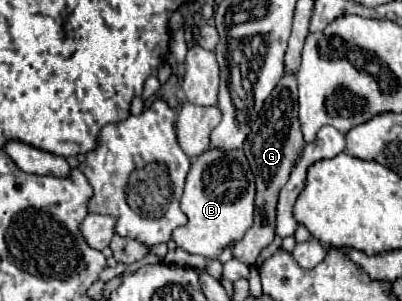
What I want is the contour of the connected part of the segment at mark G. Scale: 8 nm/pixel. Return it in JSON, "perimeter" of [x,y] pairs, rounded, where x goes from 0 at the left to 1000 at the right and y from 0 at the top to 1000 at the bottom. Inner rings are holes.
{"perimeter":[[[711,246],[697,266],[697,279],[677,299],[677,312],[662,326],[657,359],[647,365],[607,472],[607,512],[637,591],[637,704],[632,704],[627,757],[612,771],[612,784],[597,804],[582,811],[582,850],[602,864],[612,884],[632,884],[647,837],[662,817],[672,817],[687,784],[687,664],[697,625],[716,605],[731,538],[746,525],[756,485],[761,472],[746,439],[741,359],[736,359],[736,259],[726,246]]]}

